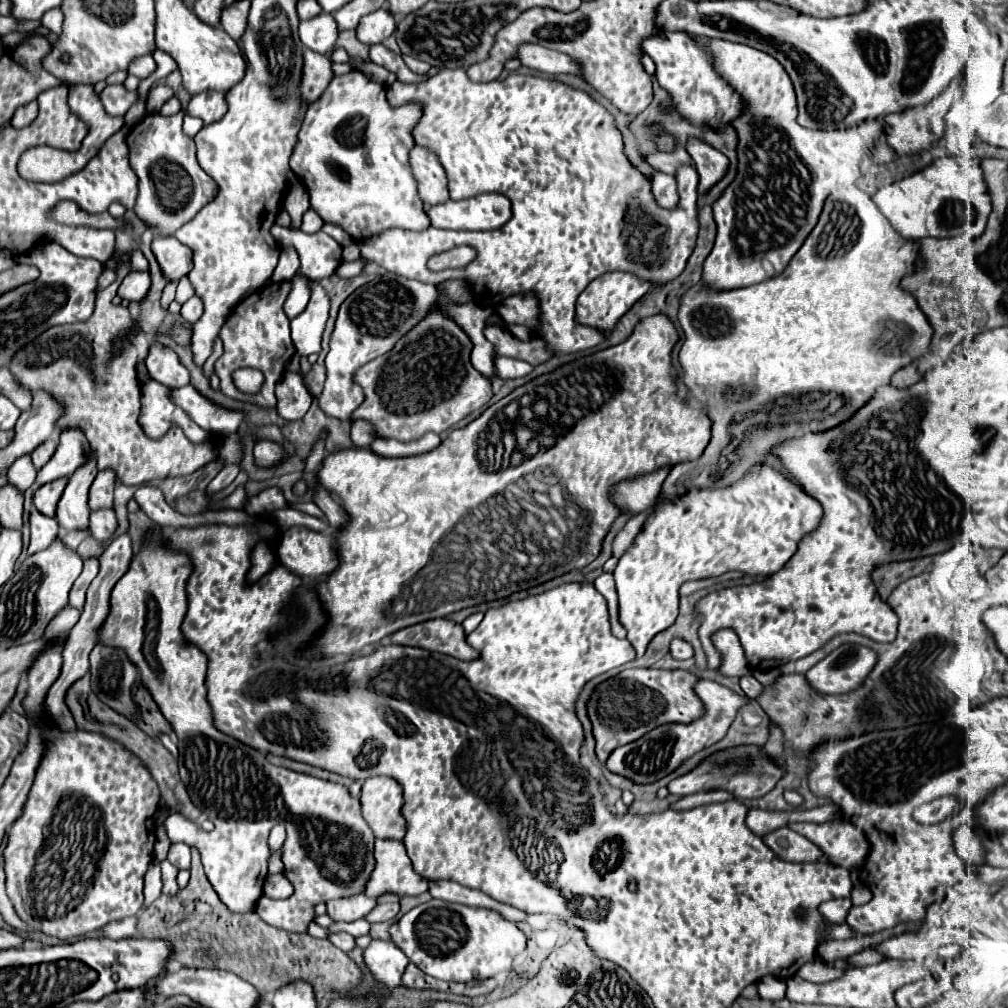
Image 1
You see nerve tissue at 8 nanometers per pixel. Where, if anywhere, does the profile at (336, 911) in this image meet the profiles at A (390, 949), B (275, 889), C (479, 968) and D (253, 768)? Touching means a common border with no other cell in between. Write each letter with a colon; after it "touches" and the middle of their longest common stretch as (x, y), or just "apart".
A: apart
B: apart
C: apart
D: touches (344, 897)

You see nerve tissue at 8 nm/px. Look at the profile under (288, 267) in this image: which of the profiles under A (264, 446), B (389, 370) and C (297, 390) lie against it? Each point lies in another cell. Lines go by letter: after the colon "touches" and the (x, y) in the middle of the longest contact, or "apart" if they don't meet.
A: apart
B: apart
C: apart

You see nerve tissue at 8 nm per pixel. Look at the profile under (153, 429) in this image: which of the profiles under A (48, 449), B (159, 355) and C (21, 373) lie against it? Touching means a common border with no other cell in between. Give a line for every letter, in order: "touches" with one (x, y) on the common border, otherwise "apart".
A: apart
B: touches (161, 382)
C: touches (167, 427)

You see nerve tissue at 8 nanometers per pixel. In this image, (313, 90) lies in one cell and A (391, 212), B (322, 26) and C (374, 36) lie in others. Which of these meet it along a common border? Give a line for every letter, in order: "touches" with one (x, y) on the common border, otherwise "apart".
A: touches (322, 91)
B: touches (316, 51)
C: apart

